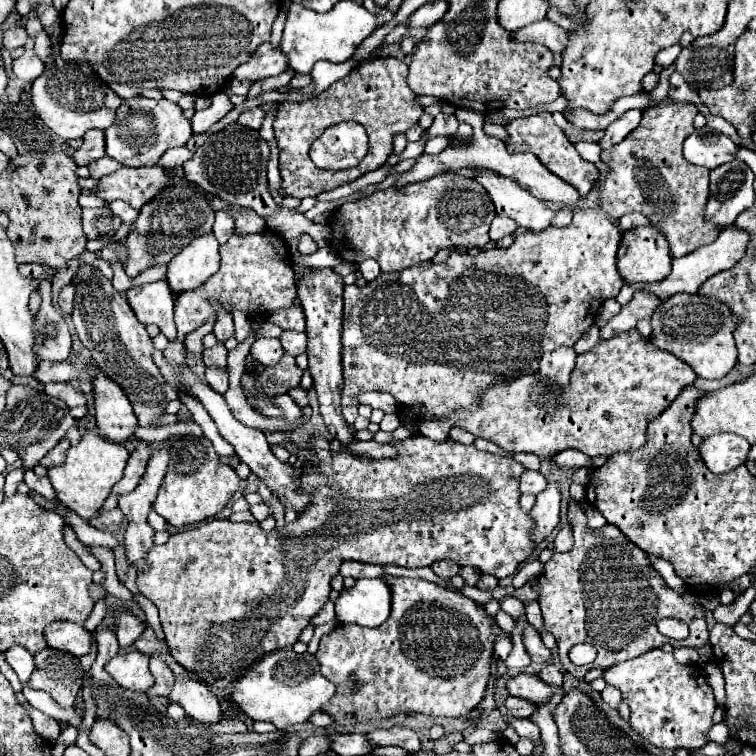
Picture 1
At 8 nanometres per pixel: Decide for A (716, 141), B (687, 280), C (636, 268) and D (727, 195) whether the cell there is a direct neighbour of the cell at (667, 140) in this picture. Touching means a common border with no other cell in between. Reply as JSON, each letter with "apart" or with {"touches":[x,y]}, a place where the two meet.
{"A":{"touches":[685,158]},"B":{"touches":[699,246]},"C":{"touches":[664,238]},"D":{"touches":[707,202]}}

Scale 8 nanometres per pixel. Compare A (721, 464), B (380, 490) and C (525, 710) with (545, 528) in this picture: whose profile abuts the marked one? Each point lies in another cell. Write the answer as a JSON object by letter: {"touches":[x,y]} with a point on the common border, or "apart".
{"A":"apart","B":{"touches":[532,529]},"C":"apart"}

